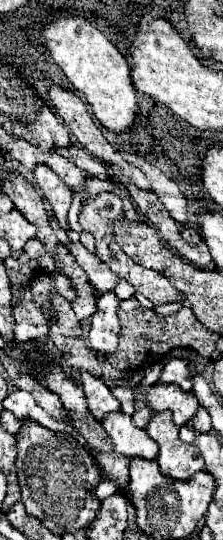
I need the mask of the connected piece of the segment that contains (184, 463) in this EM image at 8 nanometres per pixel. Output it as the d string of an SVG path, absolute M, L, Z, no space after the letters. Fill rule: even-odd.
M169 411L155 413L147 425L147 433L159 445L157 463L163 475L187 481L195 473L203 471L205 465L197 447L181 443L179 427L173 423Z

